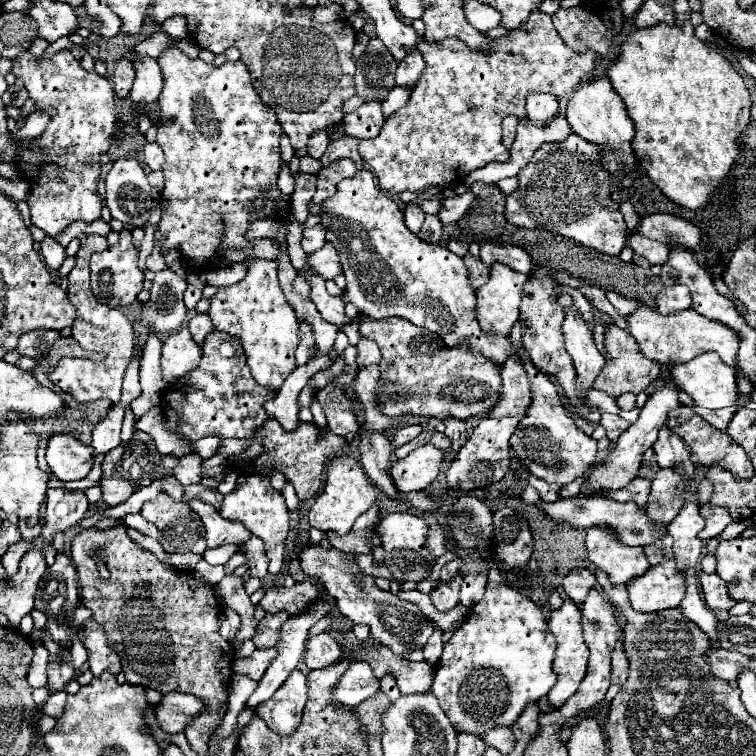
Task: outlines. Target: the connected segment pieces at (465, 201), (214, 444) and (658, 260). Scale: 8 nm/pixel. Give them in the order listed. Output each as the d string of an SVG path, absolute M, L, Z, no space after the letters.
M470 190L464 192L462 196L454 196L454 198L442 200L442 210L438 214L440 222L442 224L454 224L454 222L458 222L470 210L470 206L472 206L474 200L476 200L476 196Z
M212 436L212 438L202 438L202 440L196 440L196 442L192 442L190 446L194 448L194 452L196 454L200 454L202 458L210 458L216 450L218 450L218 442L220 442L222 438L218 438L218 436Z
M634 234L634 236L630 236L628 244L638 256L644 256L650 264L664 264L668 260L668 246L662 242L648 240L648 238Z

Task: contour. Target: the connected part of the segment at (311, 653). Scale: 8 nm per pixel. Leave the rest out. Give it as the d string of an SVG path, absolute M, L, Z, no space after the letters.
M320 632L316 636L310 636L306 642L306 666L310 670L324 668L340 660L340 646L330 636L330 632Z

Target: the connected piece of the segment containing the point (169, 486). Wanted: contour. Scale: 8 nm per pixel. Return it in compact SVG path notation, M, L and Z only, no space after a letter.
M172 476L172 478L166 478L164 490L166 490L166 494L168 494L172 500L184 502L184 486L182 486L174 476Z

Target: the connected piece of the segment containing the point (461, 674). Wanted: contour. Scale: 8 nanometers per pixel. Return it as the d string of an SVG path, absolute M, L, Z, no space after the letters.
M490 580L484 598L470 608L470 616L446 642L434 672L432 692L438 696L442 710L458 732L482 736L494 726L512 726L526 708L526 704L538 702L550 692L556 682L552 668L554 652L556 640L548 630L546 618L540 608L518 590Z

